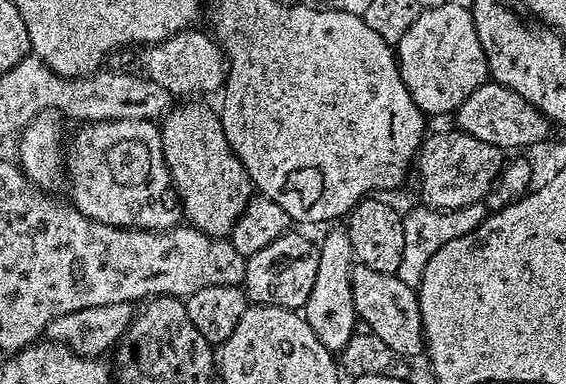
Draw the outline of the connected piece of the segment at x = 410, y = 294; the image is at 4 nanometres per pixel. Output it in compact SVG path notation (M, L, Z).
M355 263L352 270L352 298L359 321L373 336L380 338L380 342L392 346L392 350L403 358L423 355L424 329L418 294L415 289L400 282L397 274L371 270L369 266Z

